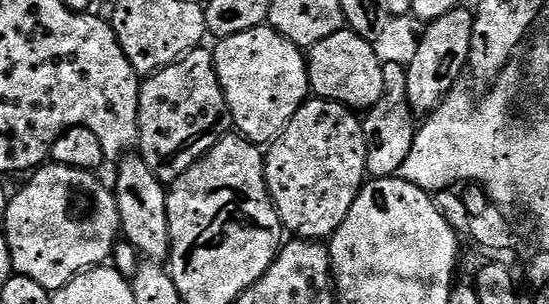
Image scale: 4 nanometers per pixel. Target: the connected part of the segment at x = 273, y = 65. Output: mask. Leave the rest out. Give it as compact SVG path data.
M268 26L218 39L216 44L213 61L236 131L258 146L268 145L310 99L306 53Z

